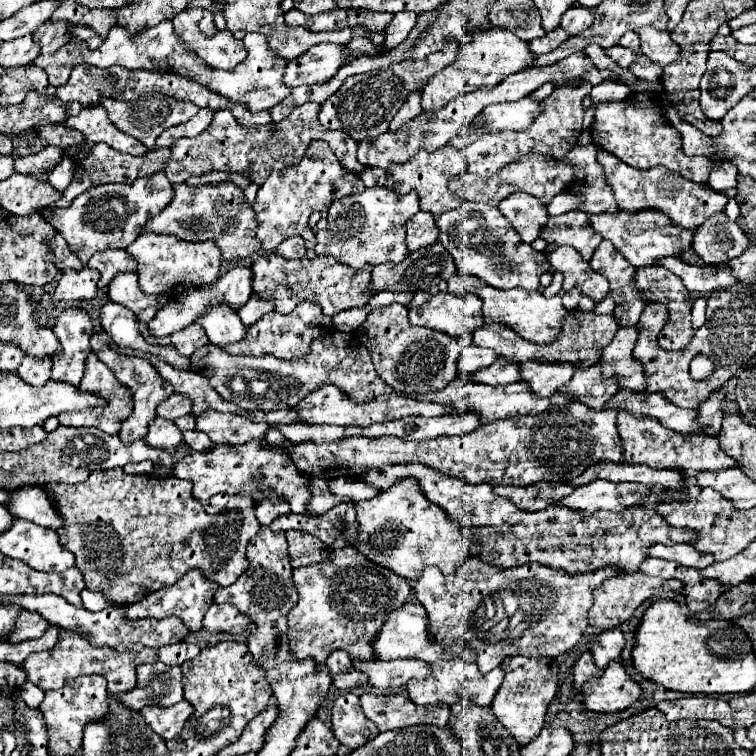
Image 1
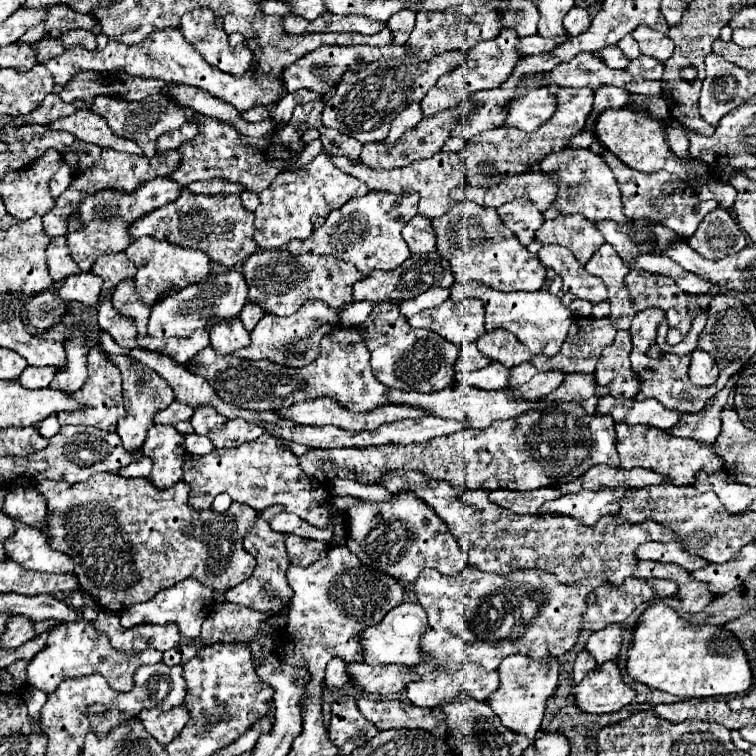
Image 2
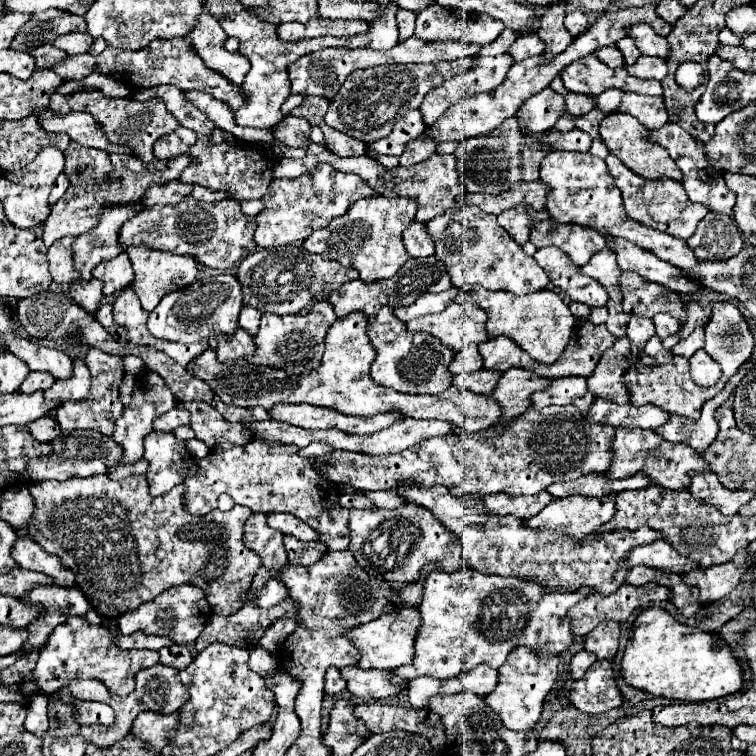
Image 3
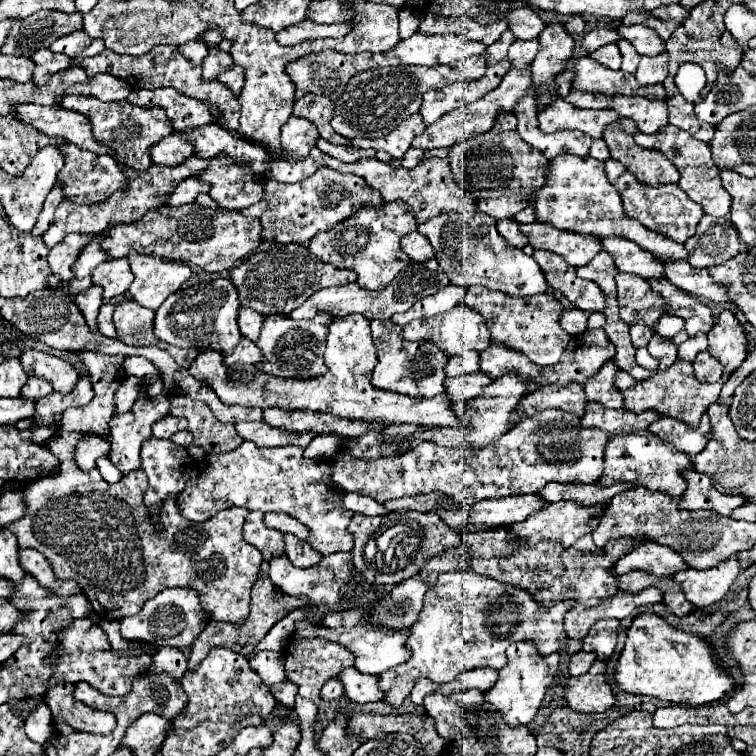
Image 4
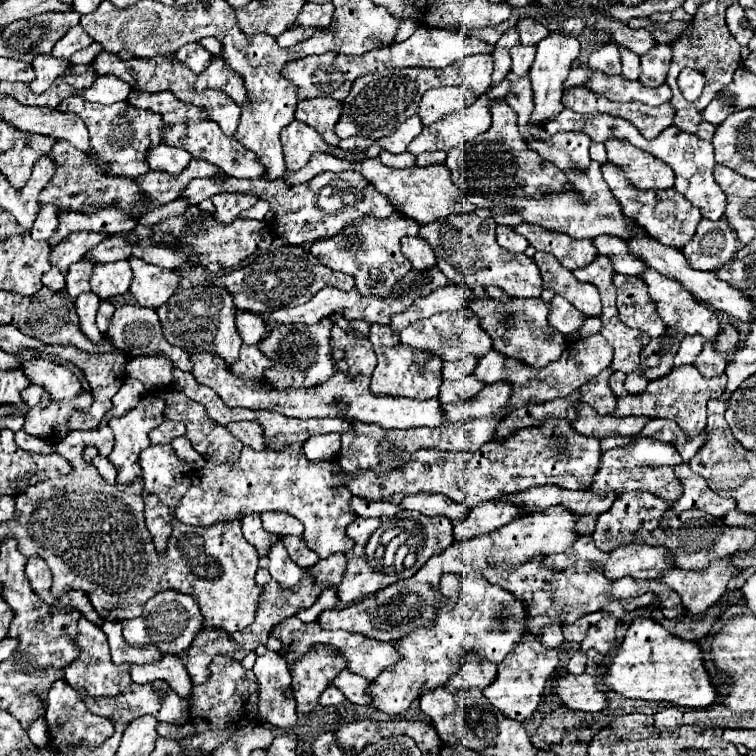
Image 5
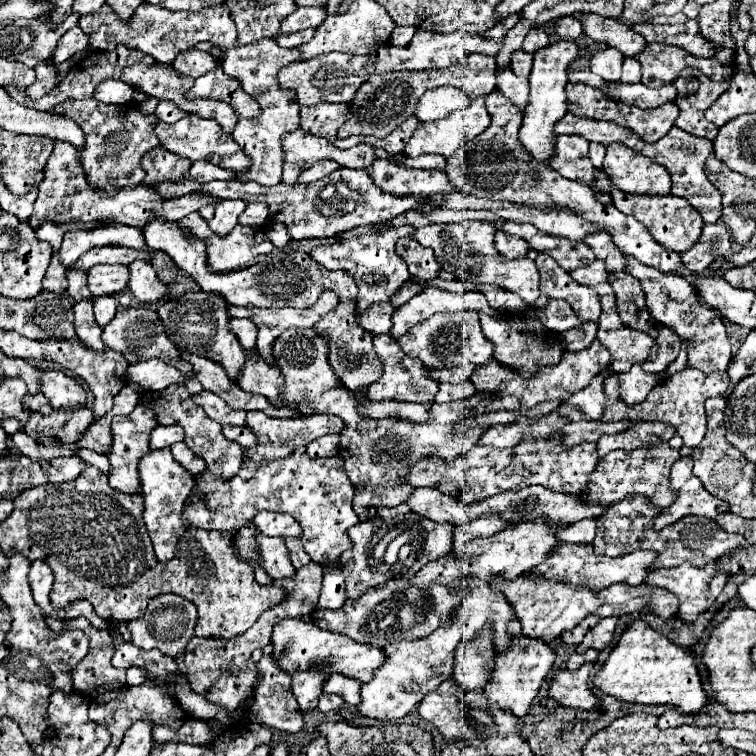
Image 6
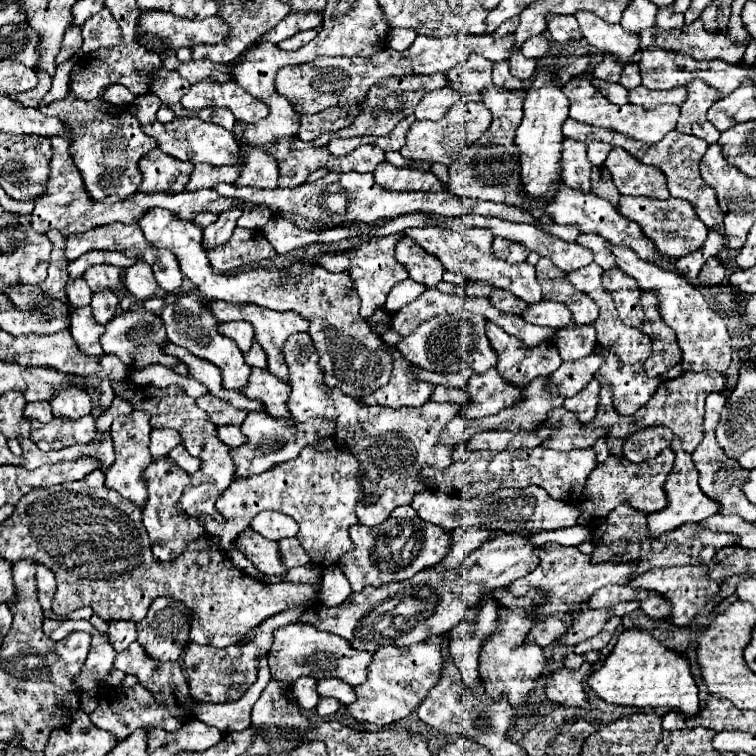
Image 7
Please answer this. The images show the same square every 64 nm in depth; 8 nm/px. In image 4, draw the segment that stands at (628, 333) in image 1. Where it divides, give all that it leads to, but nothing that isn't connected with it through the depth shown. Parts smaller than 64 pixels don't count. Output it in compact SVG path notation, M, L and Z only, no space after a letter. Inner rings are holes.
M608 362L608 364L604 364L604 368L596 376L588 378L588 382L584 384L586 400L598 402L604 408L620 408L622 396L620 396L620 392L616 392L616 386L612 384L612 378L616 372L618 372L616 364Z

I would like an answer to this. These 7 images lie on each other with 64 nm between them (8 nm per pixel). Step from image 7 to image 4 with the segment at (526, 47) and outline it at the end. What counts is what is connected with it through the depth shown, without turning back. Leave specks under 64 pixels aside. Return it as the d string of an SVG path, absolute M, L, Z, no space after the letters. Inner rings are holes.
M530 6L512 8L512 12L508 12L504 18L510 22L510 30L518 40L534 40L544 30L544 22Z

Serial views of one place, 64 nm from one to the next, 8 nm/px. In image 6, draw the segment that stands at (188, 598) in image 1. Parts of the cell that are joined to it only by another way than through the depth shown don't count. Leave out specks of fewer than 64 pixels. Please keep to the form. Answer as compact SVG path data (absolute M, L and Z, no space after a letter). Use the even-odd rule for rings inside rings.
M160 594L150 600L146 616L140 620L128 622L128 628L132 632L132 644L144 648L144 650L160 650L164 656L176 658L184 654L186 644L192 640L196 626L196 606L192 602L186 602L184 598L176 594Z

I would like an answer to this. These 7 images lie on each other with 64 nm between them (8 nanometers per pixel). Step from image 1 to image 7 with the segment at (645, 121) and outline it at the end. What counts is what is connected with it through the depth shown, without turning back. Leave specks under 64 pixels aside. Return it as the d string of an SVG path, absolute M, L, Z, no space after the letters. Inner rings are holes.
M614 148L606 158L606 168L612 174L612 180L620 194L624 196L648 196L666 200L668 186L664 174L658 168L640 164L636 158L628 156L622 148Z

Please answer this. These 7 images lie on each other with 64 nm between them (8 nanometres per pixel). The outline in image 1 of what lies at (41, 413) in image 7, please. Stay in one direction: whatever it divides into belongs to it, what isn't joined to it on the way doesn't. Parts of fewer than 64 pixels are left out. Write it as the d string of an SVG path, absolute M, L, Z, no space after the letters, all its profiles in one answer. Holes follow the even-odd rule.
M26 360L20 366L18 376L30 386L44 386L50 380L52 362L50 360Z

